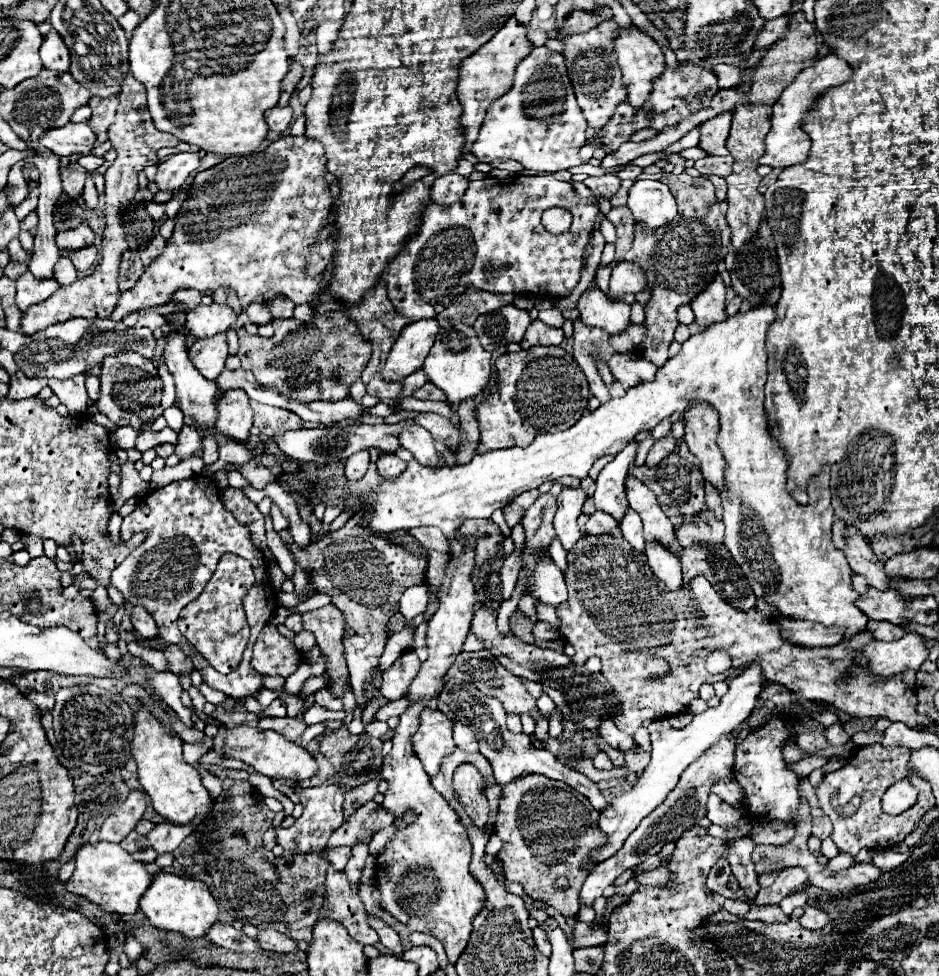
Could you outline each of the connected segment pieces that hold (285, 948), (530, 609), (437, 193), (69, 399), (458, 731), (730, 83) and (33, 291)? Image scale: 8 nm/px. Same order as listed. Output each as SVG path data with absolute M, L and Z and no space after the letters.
M262 930L260 936L256 938L256 944L262 950L270 950L270 952L292 952L296 950L296 942L276 930Z
M526 594L526 596L522 596L522 598L520 598L520 606L518 606L518 608L520 608L520 612L522 612L522 614L526 614L532 622L536 622L536 620L538 620L538 618L536 618L536 610L534 610L534 602L536 602L536 598L532 598L532 596L528 596L528 594Z
M450 172L448 176L440 176L434 180L430 202L440 206L450 206L464 196L466 188L468 188L468 180L456 172Z
M84 374L72 376L68 380L48 380L48 386L52 390L52 394L56 394L60 398L60 402L68 408L68 412L72 416L84 416L86 414L86 388L84 388Z
M454 720L454 742L462 750L478 750L476 736L466 724L460 724L460 720Z
M714 64L710 66L710 70L716 74L718 78L718 88L734 88L740 84L740 76L742 76L742 68L738 66L728 66L728 64Z
M26 272L16 280L16 290L18 290L16 304L24 312L32 304L48 300L58 288L60 284L56 280L36 280L32 272Z

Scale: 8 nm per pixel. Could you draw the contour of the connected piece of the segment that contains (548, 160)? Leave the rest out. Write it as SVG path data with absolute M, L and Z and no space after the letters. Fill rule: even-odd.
M540 46L526 56L516 68L516 82L508 94L494 100L472 154L480 162L494 158L514 158L524 168L552 174L556 170L580 164L580 148L586 144L586 120L576 104L576 96L564 66L564 56ZM552 104L558 114L552 114Z

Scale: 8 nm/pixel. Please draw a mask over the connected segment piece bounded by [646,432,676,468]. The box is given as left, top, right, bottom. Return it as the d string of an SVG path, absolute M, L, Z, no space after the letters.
M670 432L670 434L666 434L664 438L656 440L656 444L652 446L652 450L650 450L648 458L646 458L646 464L648 464L650 468L652 468L652 466L656 466L656 464L660 464L660 460L662 460L662 458L666 458L666 456L674 450L674 446L676 446L676 440L674 440L672 432Z

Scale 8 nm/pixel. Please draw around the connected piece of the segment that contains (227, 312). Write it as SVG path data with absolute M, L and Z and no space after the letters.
M212 302L210 306L198 304L194 310L190 310L186 318L186 326L196 338L208 338L228 330L236 320L238 314L228 304Z

